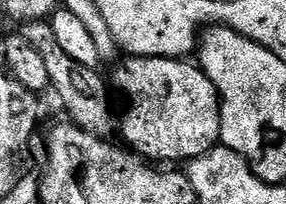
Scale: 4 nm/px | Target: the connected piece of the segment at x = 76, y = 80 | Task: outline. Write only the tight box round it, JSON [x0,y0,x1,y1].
[19,20,115,136]

